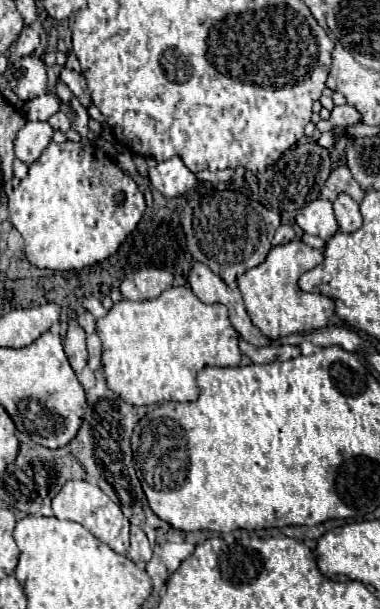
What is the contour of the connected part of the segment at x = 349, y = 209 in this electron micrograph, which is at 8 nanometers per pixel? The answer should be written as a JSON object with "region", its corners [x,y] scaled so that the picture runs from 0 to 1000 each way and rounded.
{"region":[[[897,317],[897,320],[882,327],[876,340],[882,340],[882,356],[887,356],[887,363],[892,363],[892,376],[897,376],[903,383],[929,383],[929,379],[939,379],[939,376],[950,373],[955,363],[950,363],[945,337],[939,337],[918,320]]]}

